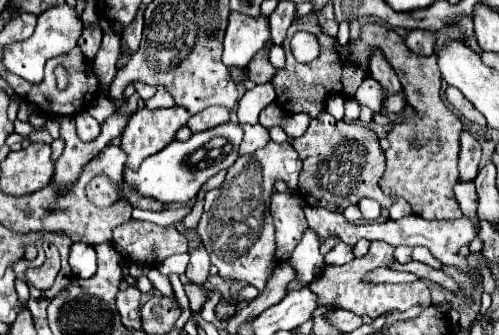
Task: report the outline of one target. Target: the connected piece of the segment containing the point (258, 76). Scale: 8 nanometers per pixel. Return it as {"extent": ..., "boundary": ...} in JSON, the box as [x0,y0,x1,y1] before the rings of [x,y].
{"extent":[250,50,276,84],"boundary":[[[260,50],[256,54],[256,58],[250,62],[250,80],[256,82],[256,84],[264,84],[264,82],[270,82],[272,74],[275,74],[276,69],[270,60],[268,60],[268,50]]]}

